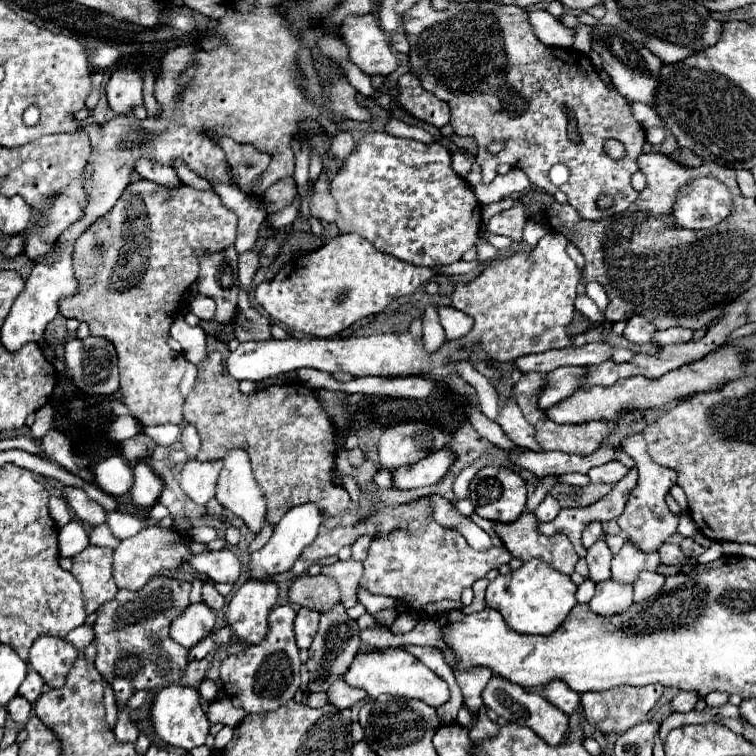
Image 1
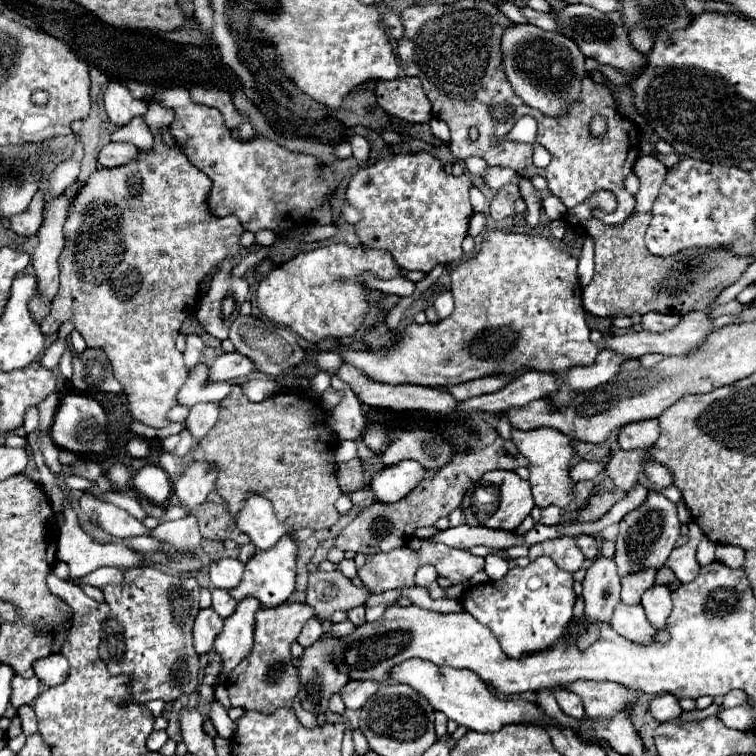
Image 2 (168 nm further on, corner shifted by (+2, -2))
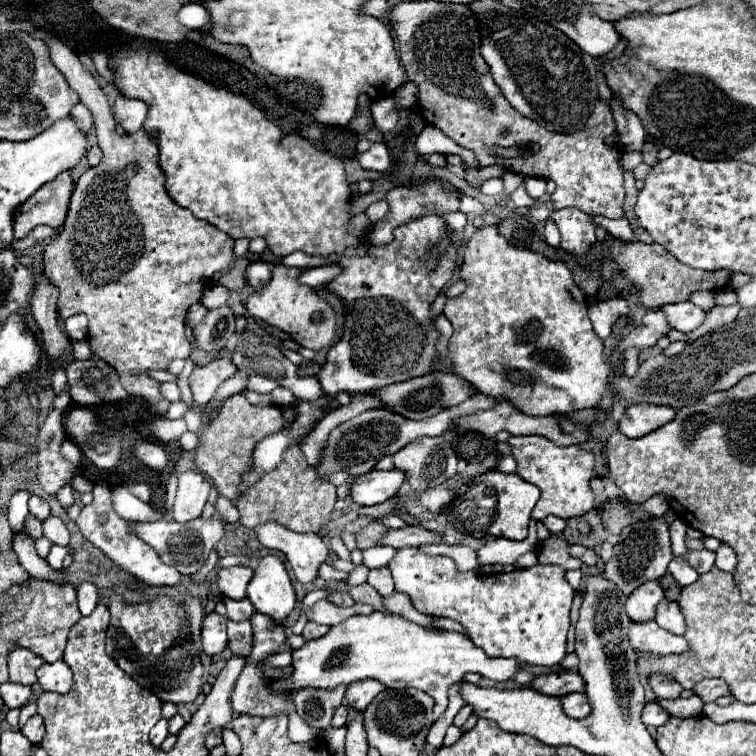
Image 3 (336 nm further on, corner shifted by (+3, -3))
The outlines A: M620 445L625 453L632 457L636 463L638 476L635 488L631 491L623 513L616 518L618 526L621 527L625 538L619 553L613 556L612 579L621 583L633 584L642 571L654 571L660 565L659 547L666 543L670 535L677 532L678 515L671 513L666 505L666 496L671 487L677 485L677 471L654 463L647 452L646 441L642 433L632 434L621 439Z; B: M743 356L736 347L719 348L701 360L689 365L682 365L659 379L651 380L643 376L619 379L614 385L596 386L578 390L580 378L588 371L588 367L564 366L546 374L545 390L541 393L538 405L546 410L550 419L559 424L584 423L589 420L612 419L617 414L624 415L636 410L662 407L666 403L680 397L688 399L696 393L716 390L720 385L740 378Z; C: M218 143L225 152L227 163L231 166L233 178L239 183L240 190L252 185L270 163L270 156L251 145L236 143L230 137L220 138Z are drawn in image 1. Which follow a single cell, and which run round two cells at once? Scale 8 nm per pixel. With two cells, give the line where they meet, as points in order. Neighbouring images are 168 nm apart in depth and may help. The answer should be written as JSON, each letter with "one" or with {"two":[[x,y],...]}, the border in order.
{"A":{"two":[[627,540],[634,542],[645,551],[657,550]]},"B":{"two":[[577,390],[561,400],[545,409]]},"C":"one"}

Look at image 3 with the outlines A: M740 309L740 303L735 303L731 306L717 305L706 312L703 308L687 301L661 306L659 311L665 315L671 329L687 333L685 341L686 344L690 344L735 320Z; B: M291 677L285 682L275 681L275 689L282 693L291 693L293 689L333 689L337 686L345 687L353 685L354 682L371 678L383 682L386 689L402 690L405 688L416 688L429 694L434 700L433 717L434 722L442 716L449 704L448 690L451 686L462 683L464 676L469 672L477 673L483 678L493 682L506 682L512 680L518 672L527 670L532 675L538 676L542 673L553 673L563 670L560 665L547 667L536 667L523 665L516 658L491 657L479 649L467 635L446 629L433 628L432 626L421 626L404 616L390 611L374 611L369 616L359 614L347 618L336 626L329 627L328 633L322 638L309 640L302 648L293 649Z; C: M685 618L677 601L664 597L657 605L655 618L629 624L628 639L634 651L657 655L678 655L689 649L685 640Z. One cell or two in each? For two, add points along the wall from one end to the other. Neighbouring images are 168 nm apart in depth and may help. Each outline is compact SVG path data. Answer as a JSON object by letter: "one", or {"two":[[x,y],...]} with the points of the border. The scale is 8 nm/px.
{"A":{"two":[[707,312],[696,328],[686,332]]},"B":"one","C":{"two":[[653,618],[663,629],[682,635]]}}

